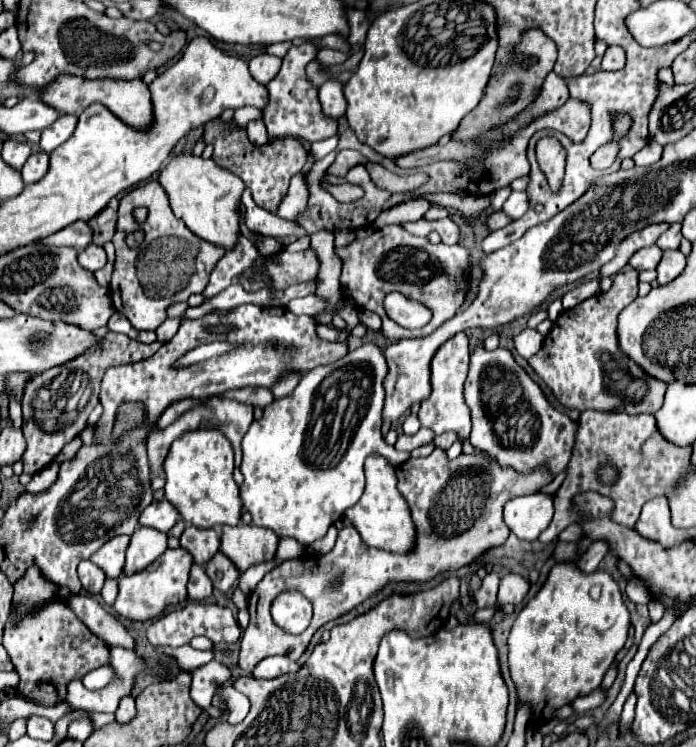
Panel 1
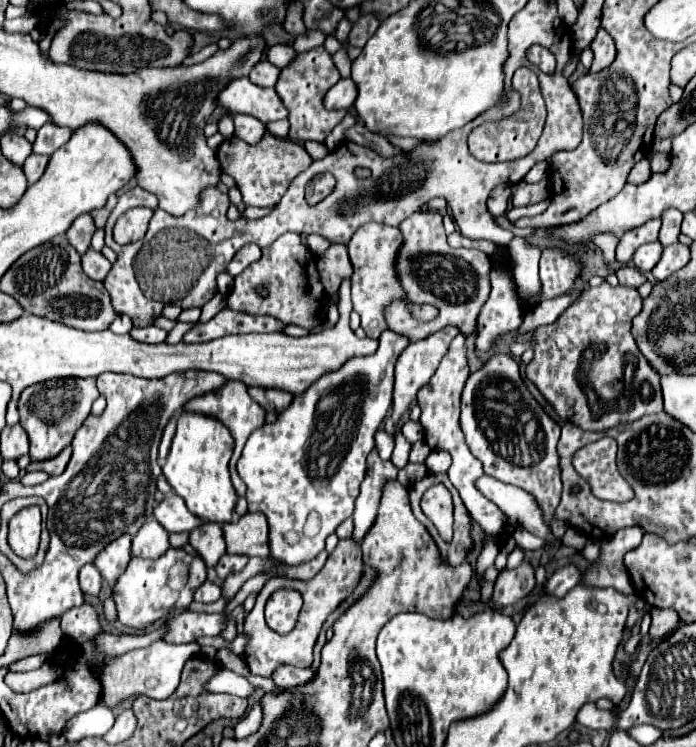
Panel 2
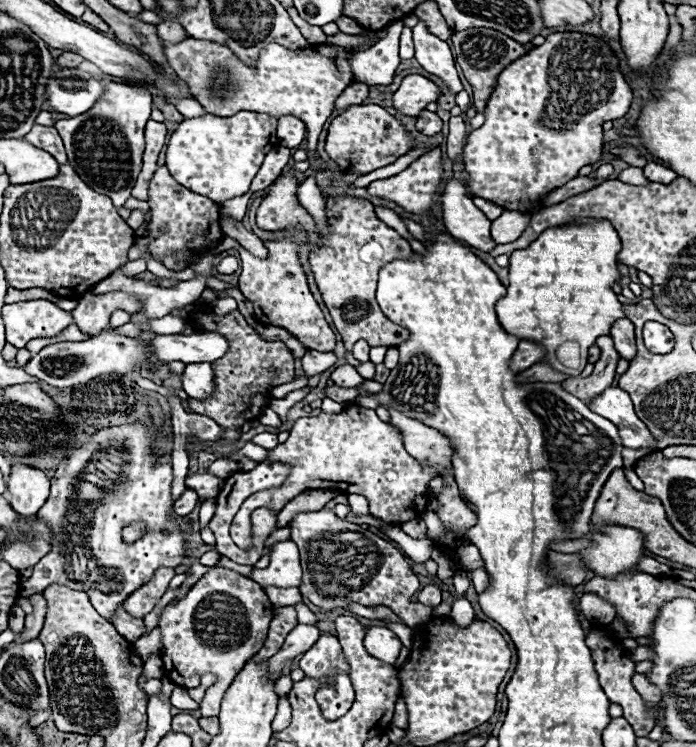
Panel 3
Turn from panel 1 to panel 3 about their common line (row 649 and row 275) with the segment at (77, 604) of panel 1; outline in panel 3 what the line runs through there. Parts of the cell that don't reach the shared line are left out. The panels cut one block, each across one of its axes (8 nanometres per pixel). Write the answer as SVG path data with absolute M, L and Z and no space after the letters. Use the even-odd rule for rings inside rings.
M140 258L140 260L130 260L130 262L126 262L124 266L120 266L118 270L124 272L124 274L128 274L128 276L136 276L136 274L140 274L140 272L146 270L146 260L144 260L144 258Z

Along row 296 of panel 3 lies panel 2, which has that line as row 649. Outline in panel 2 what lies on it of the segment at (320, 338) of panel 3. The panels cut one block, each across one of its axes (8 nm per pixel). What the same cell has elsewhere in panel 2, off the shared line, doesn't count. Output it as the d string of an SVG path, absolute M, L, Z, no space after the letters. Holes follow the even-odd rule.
M352 538L348 540L340 540L336 550L328 556L324 568L308 582L298 582L298 580L288 580L288 578L272 578L266 582L266 586L260 590L260 596L256 600L256 606L254 610L248 614L246 622L244 622L244 632L250 636L250 644L246 646L246 652L244 652L244 660L250 668L252 674L256 676L264 676L264 678L272 678L274 670L282 664L290 664L290 666L298 666L298 668L308 668L312 666L312 652L314 652L314 644L316 644L316 638L320 634L320 628L322 624L326 622L328 614L332 610L338 608L338 604L352 594L352 590L356 588L358 580L360 580L360 574L362 574L362 552L360 552L360 546L354 544ZM280 588L294 588L302 594L304 598L304 606L302 606L302 612L300 612L300 620L296 622L294 630L288 632L288 634L278 634L274 630L270 630L264 622L264 606L266 606L266 600L272 592L280 590Z

